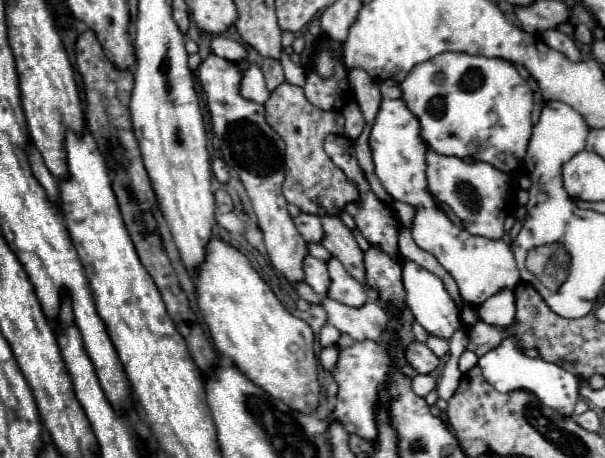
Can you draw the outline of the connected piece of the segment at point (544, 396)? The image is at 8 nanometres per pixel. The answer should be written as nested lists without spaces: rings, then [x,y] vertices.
[[[509,334],[507,338],[501,340],[501,344],[487,354],[479,358],[479,368],[483,372],[483,378],[499,392],[513,392],[513,390],[529,390],[533,392],[543,404],[553,408],[555,412],[563,416],[571,416],[573,408],[579,400],[579,382],[573,374],[563,370],[557,364],[539,360],[539,358],[529,358],[523,348],[519,346],[519,340],[515,334]]]

